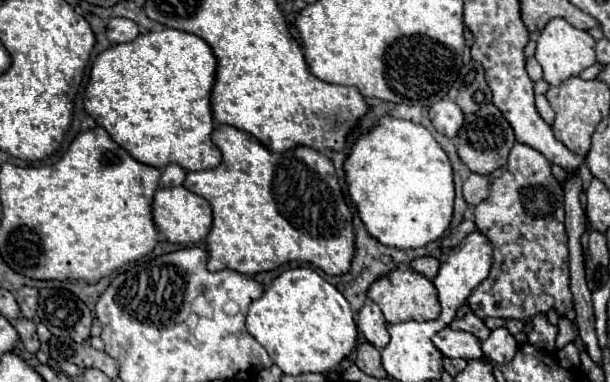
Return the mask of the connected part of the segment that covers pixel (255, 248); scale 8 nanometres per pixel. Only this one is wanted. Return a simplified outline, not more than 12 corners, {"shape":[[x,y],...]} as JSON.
{"shape":[[216,126],[210,272],[294,260],[350,270],[352,214],[330,158]]}

